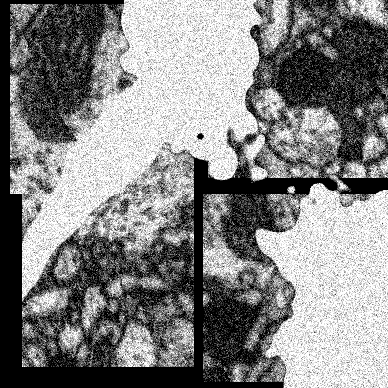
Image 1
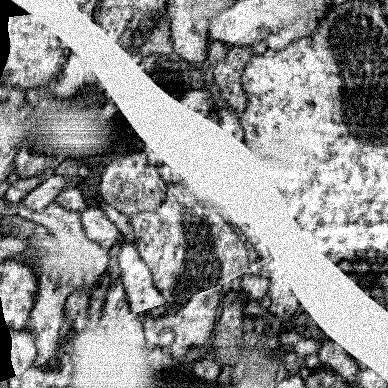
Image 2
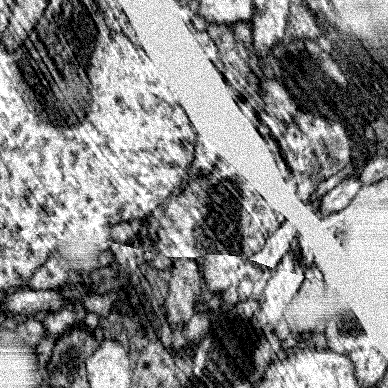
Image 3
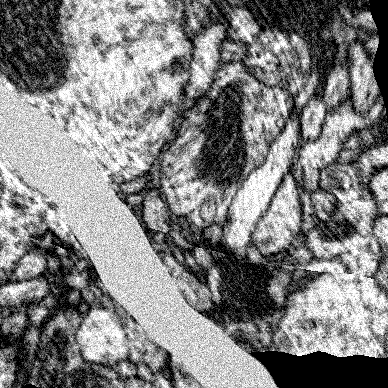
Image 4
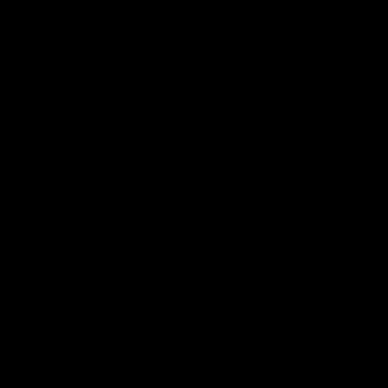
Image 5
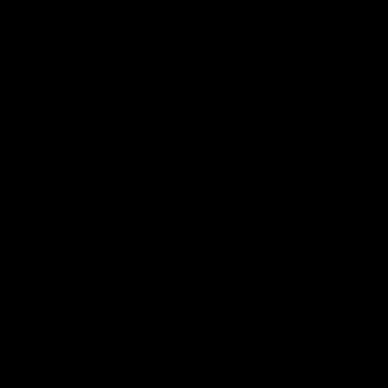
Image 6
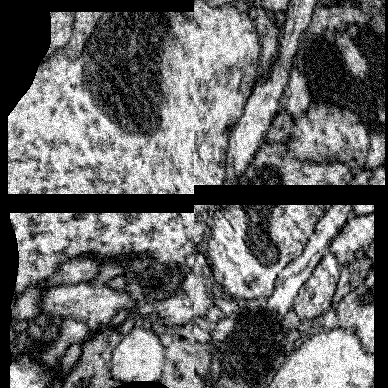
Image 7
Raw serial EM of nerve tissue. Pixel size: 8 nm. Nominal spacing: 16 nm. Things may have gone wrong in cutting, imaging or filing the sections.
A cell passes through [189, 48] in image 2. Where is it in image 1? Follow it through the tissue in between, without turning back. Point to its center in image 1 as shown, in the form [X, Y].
[274, 0]

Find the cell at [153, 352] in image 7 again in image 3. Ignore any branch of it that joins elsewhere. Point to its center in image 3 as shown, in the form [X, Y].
[109, 373]

